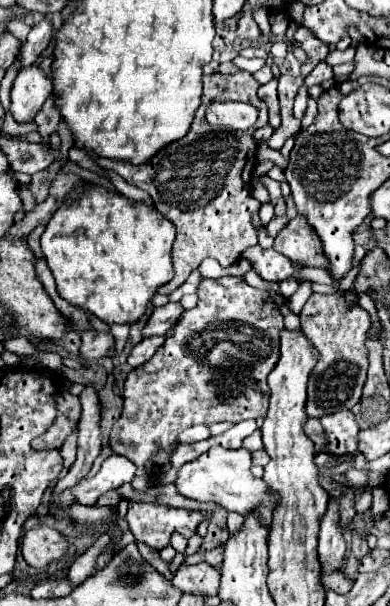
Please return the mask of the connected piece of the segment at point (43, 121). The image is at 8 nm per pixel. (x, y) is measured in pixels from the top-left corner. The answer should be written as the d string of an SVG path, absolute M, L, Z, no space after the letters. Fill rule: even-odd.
M48 98L44 102L44 106L38 112L34 122L38 124L38 132L42 136L42 144L48 146L50 144L50 136L58 130L58 124L60 124L60 114L58 114L58 110L54 106L54 98Z

